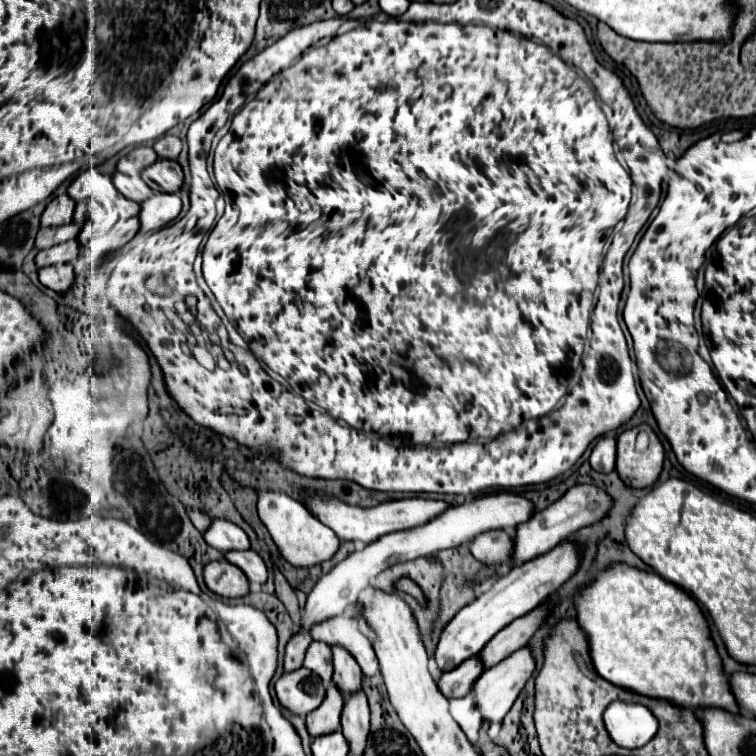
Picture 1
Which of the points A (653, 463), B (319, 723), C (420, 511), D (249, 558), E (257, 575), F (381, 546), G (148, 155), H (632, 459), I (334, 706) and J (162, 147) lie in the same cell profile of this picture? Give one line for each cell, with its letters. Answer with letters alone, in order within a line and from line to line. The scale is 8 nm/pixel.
A H
B I
C
D E
F
G
J

